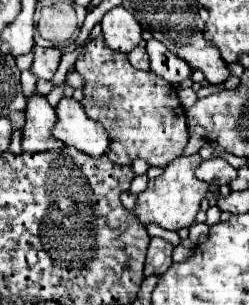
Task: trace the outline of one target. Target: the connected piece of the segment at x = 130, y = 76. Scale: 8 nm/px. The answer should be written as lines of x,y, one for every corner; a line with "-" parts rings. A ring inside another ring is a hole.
102,37
92,39
86,51
76,61
76,71
84,79
84,95
90,95
94,85
108,85
112,89
112,103
108,107
92,107
90,97
82,99
86,115
102,123
110,135
108,159
116,165
132,165
134,159
144,159
148,165
166,167
172,159
182,155
188,143
186,113
178,101
176,89
164,83
154,71
140,71
132,67
128,57
120,51
112,51

